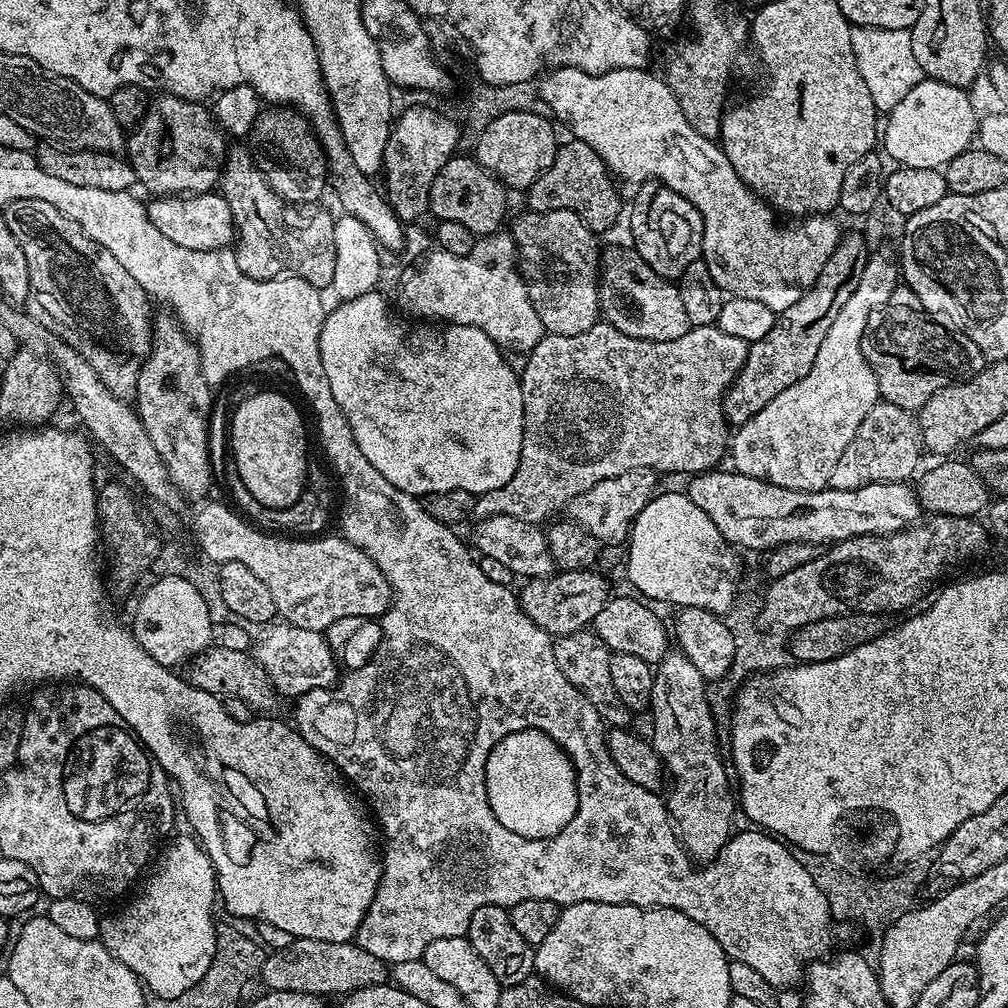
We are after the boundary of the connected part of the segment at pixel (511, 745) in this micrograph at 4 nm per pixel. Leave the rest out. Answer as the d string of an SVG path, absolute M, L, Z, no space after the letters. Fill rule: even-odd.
M536 728L512 732L492 747L484 767L484 785L488 805L490 810L494 810L494 818L498 818L498 822L502 822L506 830L527 840L546 840L558 834L576 813L576 772L572 769L572 761L568 759L564 749L557 746L545 732Z

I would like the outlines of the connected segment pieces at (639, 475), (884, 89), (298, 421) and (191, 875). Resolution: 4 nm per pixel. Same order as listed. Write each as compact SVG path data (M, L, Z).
M648 468L630 470L626 474L606 478L598 482L598 486L590 486L590 490L578 494L568 503L567 519L590 530L590 534L594 534L594 538L600 541L601 545L623 545L632 534L632 523L638 518L638 514L642 514L644 507L657 495L657 481L657 473Z
M853 27L852 45L854 58L858 62L858 70L862 74L862 82L866 82L866 90L870 90L870 98L874 98L877 113L891 112L910 90L922 79L923 70L918 66L918 58L914 58L912 34L909 29L882 30L881 28Z
M256 392L248 396L230 417L236 428L236 444L230 449L230 460L240 460L240 472L248 480L248 488L264 500L264 504L288 504L300 492L300 476L304 476L304 459L310 455L304 416L296 404L280 392Z
M188 836L178 837L164 853L159 853L160 861L158 856L156 869L155 864L151 869L152 877L145 882L140 897L133 904L126 905L113 916L105 915L100 922L99 943L110 955L118 958L122 966L129 968L152 996L162 998L178 998L186 994L186 990L210 970L210 962L216 953L216 924L212 920L212 903L218 900L216 867L199 843Z

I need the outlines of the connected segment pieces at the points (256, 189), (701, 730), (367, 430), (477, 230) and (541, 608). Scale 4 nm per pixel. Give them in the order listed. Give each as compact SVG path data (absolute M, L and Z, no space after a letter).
M247 147L227 149L224 167L220 170L218 191L223 196L226 206L230 206L230 214L236 224L234 255L238 270L242 270L246 278L274 280L281 274L291 274L301 276L306 282L310 282L315 288L321 290L331 285L335 270L333 214L320 208L319 203L289 204L278 194L274 194L274 190L265 182L262 170L258 170L252 153Z
M679 650L665 651L655 665L652 674L652 736L650 743L652 751L660 757L664 771L672 776L672 789L666 795L668 819L672 821L672 829L680 839L680 845L686 849L689 856L697 862L711 862L716 859L733 835L732 819L738 816L738 800L734 788L728 785L728 772L720 761L720 748L716 745L716 720L712 717L712 708L708 705L708 696L704 693L706 681L698 674L694 662L686 658Z
M373 290L353 300L337 303L337 308L333 312L331 309L325 315L320 335L322 370L326 370L326 378L330 382L330 394L334 394L334 402L338 402L342 414L346 414L346 422L350 422L350 430L354 430L354 442L358 442L358 450L366 454L370 466L374 466L374 470L378 470L378 474L382 474L386 482L398 486L398 490L417 498L442 490L466 490L478 497L484 492L498 490L498 486L506 486L506 482L514 478L514 470L518 470L518 458L522 454L524 433L524 403L517 369L512 369L504 361L505 353L500 345L493 342L482 330L461 324L413 322L408 318L399 320L398 317L388 313L388 304L383 299L387 300L379 291Z
M457 154L452 156L446 166L434 178L434 186L430 186L428 212L436 215L437 221L462 222L466 230L470 230L477 238L490 236L501 231L504 215L508 212L508 196L503 184L483 168L471 155Z
M583 568L573 572L557 571L550 576L538 576L527 581L524 589L519 589L520 608L542 630L555 638L570 632L587 629L602 610L602 606L610 599L608 580L602 573L592 568Z

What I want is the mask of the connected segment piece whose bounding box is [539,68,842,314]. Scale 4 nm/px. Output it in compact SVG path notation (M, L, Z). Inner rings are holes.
M554 68L539 81L539 84L541 98L552 107L551 115L557 121L568 116L571 135L593 148L604 159L604 165L613 177L621 181L624 179L659 182L682 194L686 202L690 202L699 210L704 223L702 259L706 266L710 266L710 275L714 277L714 282L718 282L720 289L728 296L751 298L770 306L770 310L779 314L790 310L790 306L794 306L794 302L798 302L798 298L806 294L806 290L816 281L818 274L822 274L826 258L834 254L842 235L842 229L831 220L833 217L828 214L805 216L795 222L788 222L783 228L776 221L777 213L768 201L757 196L752 189L744 185L742 178L738 178L734 166L730 166L730 158L726 158L719 143L715 139L698 134L698 130L694 130L690 122L686 122L686 114L682 114L678 98L657 73L655 76L652 70L643 68L615 68L609 72Z

